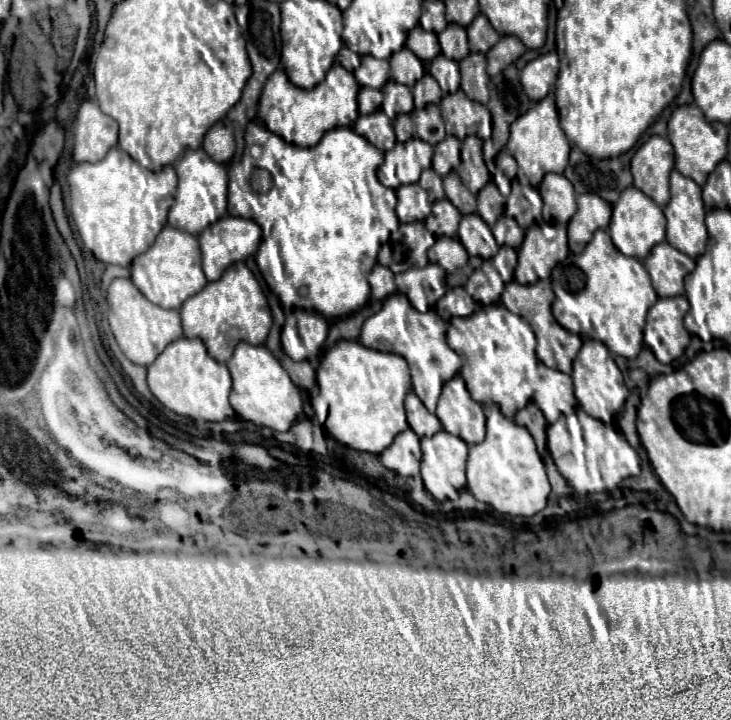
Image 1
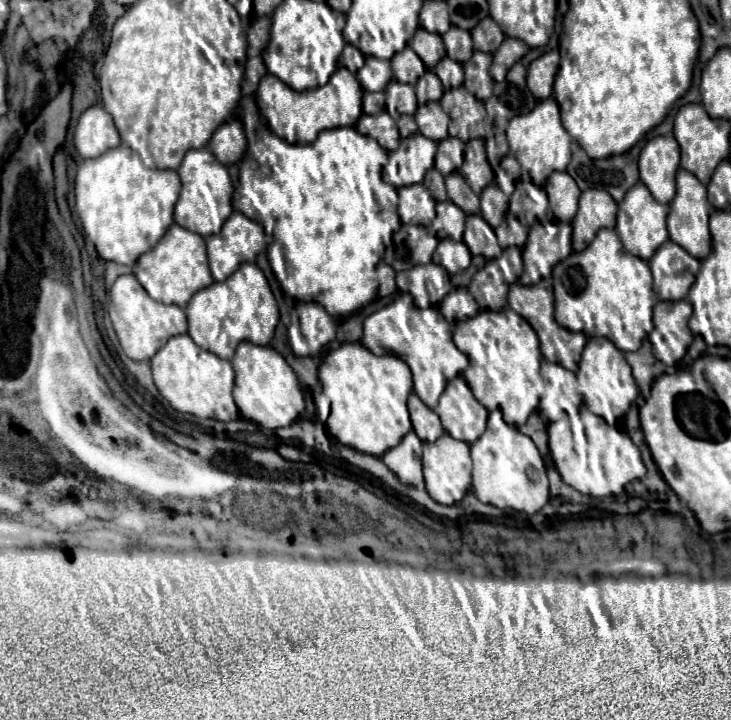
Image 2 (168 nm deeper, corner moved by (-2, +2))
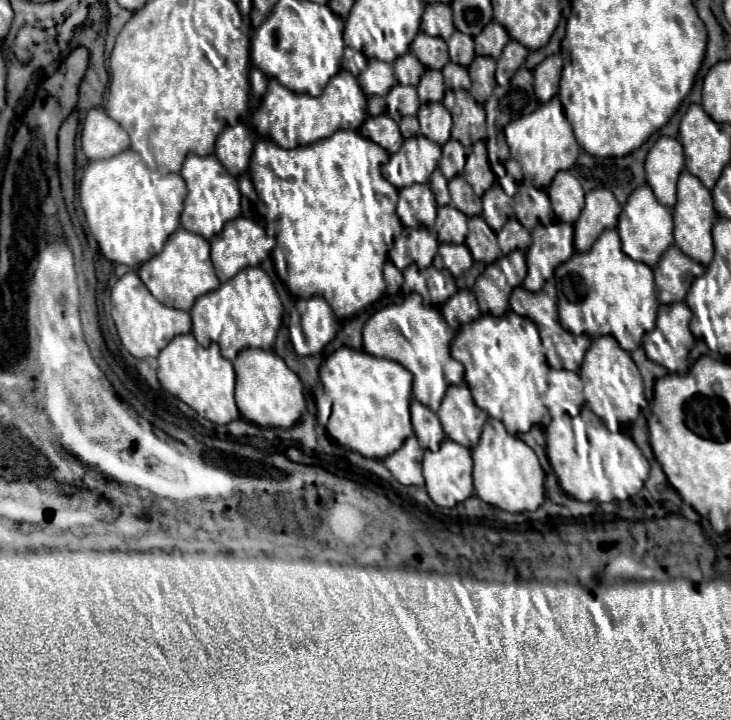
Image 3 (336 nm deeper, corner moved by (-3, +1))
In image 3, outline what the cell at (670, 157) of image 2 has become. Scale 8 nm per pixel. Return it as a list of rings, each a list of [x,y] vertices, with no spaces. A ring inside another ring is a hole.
[[[659,137],[657,143],[651,147],[645,159],[645,173],[647,183],[651,185],[659,203],[673,207],[675,193],[677,193],[677,179],[683,171],[683,147],[673,137]]]

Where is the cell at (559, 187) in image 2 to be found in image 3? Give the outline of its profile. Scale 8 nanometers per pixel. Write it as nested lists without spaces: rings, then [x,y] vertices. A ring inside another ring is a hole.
[[[559,171],[547,187],[547,195],[555,216],[561,222],[575,223],[583,207],[583,187],[569,171]]]

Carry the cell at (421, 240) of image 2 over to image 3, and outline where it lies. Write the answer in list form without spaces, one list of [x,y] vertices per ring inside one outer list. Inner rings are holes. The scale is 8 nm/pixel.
[[[417,227],[417,229],[409,229],[409,237],[407,237],[407,255],[411,257],[411,261],[419,267],[425,269],[431,265],[435,253],[439,249],[439,241],[435,237],[433,231],[429,231],[427,227]]]

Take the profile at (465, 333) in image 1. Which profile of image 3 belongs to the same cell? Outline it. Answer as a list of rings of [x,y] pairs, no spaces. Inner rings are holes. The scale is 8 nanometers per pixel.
[[[509,311],[509,313],[505,313],[505,317],[493,317],[493,315],[483,315],[483,317],[479,317],[479,319],[475,319],[473,323],[467,323],[465,327],[461,327],[461,329],[459,329],[459,333],[455,335],[455,339],[453,339],[453,343],[451,343],[451,355],[453,355],[453,357],[455,357],[457,361],[461,361],[461,363],[463,363],[463,367],[465,367],[465,381],[467,381],[467,385],[469,385],[469,389],[471,389],[471,395],[473,395],[473,401],[475,401],[475,403],[477,403],[477,405],[479,405],[479,407],[481,407],[481,409],[485,411],[485,413],[489,413],[491,417],[495,417],[495,419],[501,419],[501,421],[505,423],[505,427],[507,427],[507,431],[509,431],[509,433],[513,433],[513,435],[515,435],[515,433],[525,433],[525,431],[529,431],[529,429],[531,429],[533,425],[543,425],[543,421],[545,421],[545,417],[547,417],[547,407],[545,407],[545,403],[543,403],[543,401],[545,401],[545,391],[547,391],[547,373],[549,373],[549,365],[545,367],[545,357],[543,357],[543,349],[541,349],[541,347],[543,347],[543,345],[541,345],[541,341],[539,341],[539,331],[537,331],[537,325],[535,325],[535,323],[533,323],[531,319],[527,319],[527,327],[525,327],[525,323],[521,323],[521,317],[519,317],[517,313],[513,313],[513,311]],[[521,349],[523,349],[523,351],[525,351],[525,349],[529,349],[529,357],[527,357],[527,359],[523,357],[523,351],[521,351]],[[531,349],[533,349],[533,357],[531,357]],[[541,359],[543,359],[543,361],[541,361]],[[541,363],[543,363],[543,367],[545,367],[545,369],[543,369],[543,367],[539,367]],[[533,367],[539,367],[539,371],[535,371],[535,373],[533,373],[533,379],[535,379],[535,383],[537,383],[537,389],[533,387],[533,383],[527,383],[527,379],[525,379],[525,375],[527,375],[527,371],[533,371]]]

